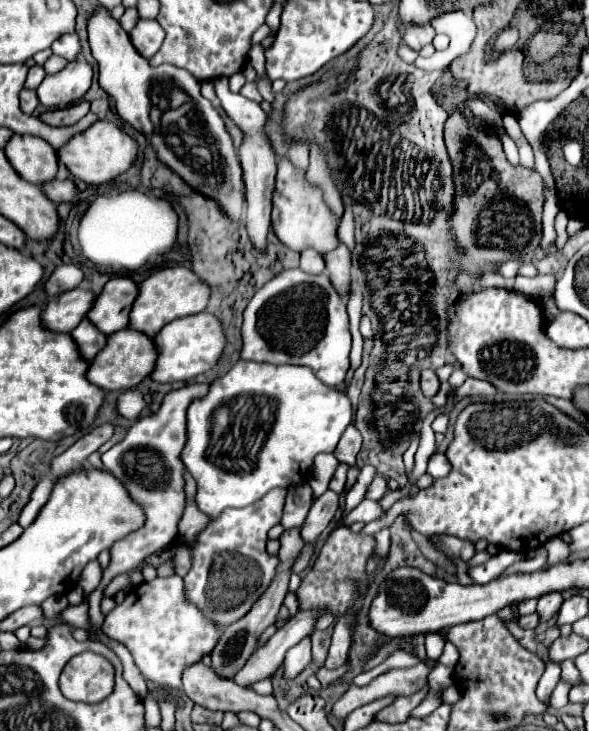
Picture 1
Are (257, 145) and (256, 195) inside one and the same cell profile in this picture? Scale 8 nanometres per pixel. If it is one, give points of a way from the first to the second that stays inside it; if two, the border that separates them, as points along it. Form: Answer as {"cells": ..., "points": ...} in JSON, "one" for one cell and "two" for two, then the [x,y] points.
{"cells":"one","points":[[259,170]]}

